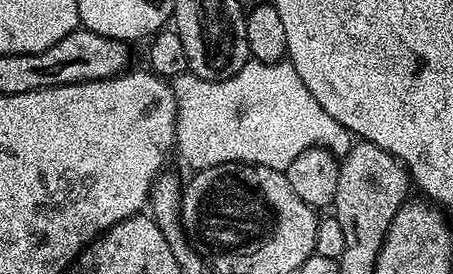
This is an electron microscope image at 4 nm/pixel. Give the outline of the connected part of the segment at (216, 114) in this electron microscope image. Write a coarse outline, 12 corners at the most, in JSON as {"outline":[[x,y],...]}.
{"outline":[[249,59],[171,77],[192,170],[337,158],[347,132],[298,70]]}

